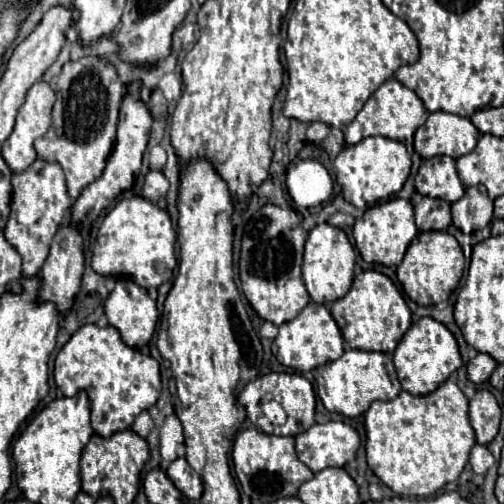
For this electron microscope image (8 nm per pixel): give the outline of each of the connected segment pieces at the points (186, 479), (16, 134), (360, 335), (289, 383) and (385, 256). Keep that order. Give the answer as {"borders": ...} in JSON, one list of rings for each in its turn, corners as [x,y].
{"borders":[[[[175,459],[169,469],[167,475],[171,477],[171,481],[175,483],[175,487],[187,497],[187,499],[199,499],[203,493],[203,483],[199,479],[199,475],[193,471],[193,467],[185,461],[185,459]]],[[[39,81],[27,91],[27,99],[17,113],[17,123],[9,139],[3,143],[3,159],[13,173],[23,173],[35,159],[33,141],[47,133],[51,127],[51,107],[55,91]]],[[[363,271],[355,277],[349,293],[331,305],[331,315],[351,349],[393,353],[399,339],[411,325],[411,309],[393,281],[377,271]]],[[[269,373],[269,375],[263,375],[259,379],[249,381],[243,387],[243,391],[239,393],[239,403],[245,407],[247,417],[253,425],[255,425],[259,405],[265,401],[271,401],[271,399],[279,401],[287,413],[287,423],[279,429],[281,435],[293,435],[295,437],[303,431],[307,431],[315,423],[315,391],[313,391],[311,383],[305,377],[301,377],[299,373]]],[[[391,199],[369,207],[363,217],[359,217],[353,225],[353,239],[361,257],[367,263],[381,263],[385,267],[399,265],[403,261],[403,255],[415,235],[417,227],[413,219],[413,205],[407,199]]]]}

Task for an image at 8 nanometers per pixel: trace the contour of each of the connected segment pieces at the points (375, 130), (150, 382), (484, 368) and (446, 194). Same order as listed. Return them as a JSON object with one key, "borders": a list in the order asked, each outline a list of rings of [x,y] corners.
{"borders":[[[[387,79],[363,105],[363,109],[357,113],[357,117],[343,129],[345,135],[345,143],[347,145],[355,145],[365,137],[373,137],[373,135],[381,135],[381,137],[389,137],[401,143],[411,143],[415,129],[421,127],[427,119],[427,109],[423,107],[421,99],[407,89],[405,85],[401,85],[397,79]]],[[[81,327],[55,359],[55,385],[65,397],[87,391],[91,403],[91,427],[99,437],[111,437],[131,427],[133,419],[149,409],[161,395],[159,363],[151,355],[127,347],[115,327]]],[[[479,353],[475,359],[471,359],[467,363],[467,379],[473,381],[475,385],[481,385],[489,379],[489,375],[493,373],[493,369],[497,367],[495,359],[491,355],[485,355],[485,353]]],[[[431,157],[421,163],[415,177],[417,193],[433,199],[443,199],[455,203],[463,197],[465,185],[457,177],[455,159],[451,157]]]]}

